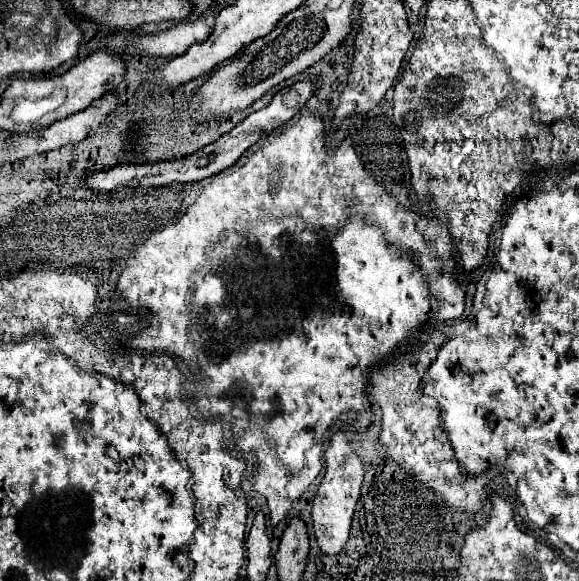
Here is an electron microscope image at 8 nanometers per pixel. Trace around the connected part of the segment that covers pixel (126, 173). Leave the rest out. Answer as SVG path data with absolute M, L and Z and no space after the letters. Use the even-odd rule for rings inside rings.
M296 82L288 88L282 88L280 92L276 92L276 96L272 98L272 102L258 110L252 112L250 116L246 116L236 128L232 128L228 134L220 136L216 142L204 146L202 150L182 158L182 160L172 160L172 162L156 162L156 164L142 164L142 166L116 166L110 170L102 170L102 172L94 172L88 174L84 178L84 184L88 184L92 190L96 192L112 192L120 186L130 184L132 180L136 180L136 184L146 184L146 186L164 186L164 184L172 184L172 182L194 182L194 180L204 180L212 174L218 174L226 168L230 168L246 148L250 148L252 144L256 144L260 140L260 136L264 132L272 132L274 128L282 126L284 122L288 122L294 114L298 114L306 100L312 96L314 92L314 84L312 82Z

